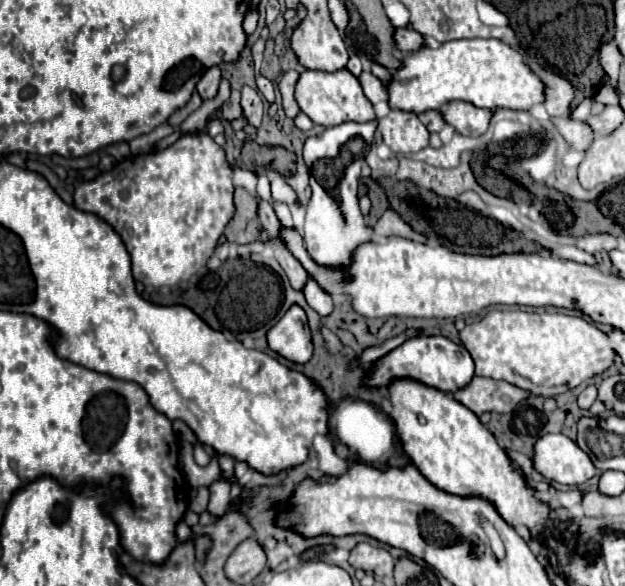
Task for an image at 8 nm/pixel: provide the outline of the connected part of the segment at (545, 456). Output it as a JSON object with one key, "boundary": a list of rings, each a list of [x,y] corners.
{"boundary":[[[547,434],[539,438],[533,454],[535,468],[551,482],[579,486],[597,474],[589,454],[583,452],[565,434]]]}

